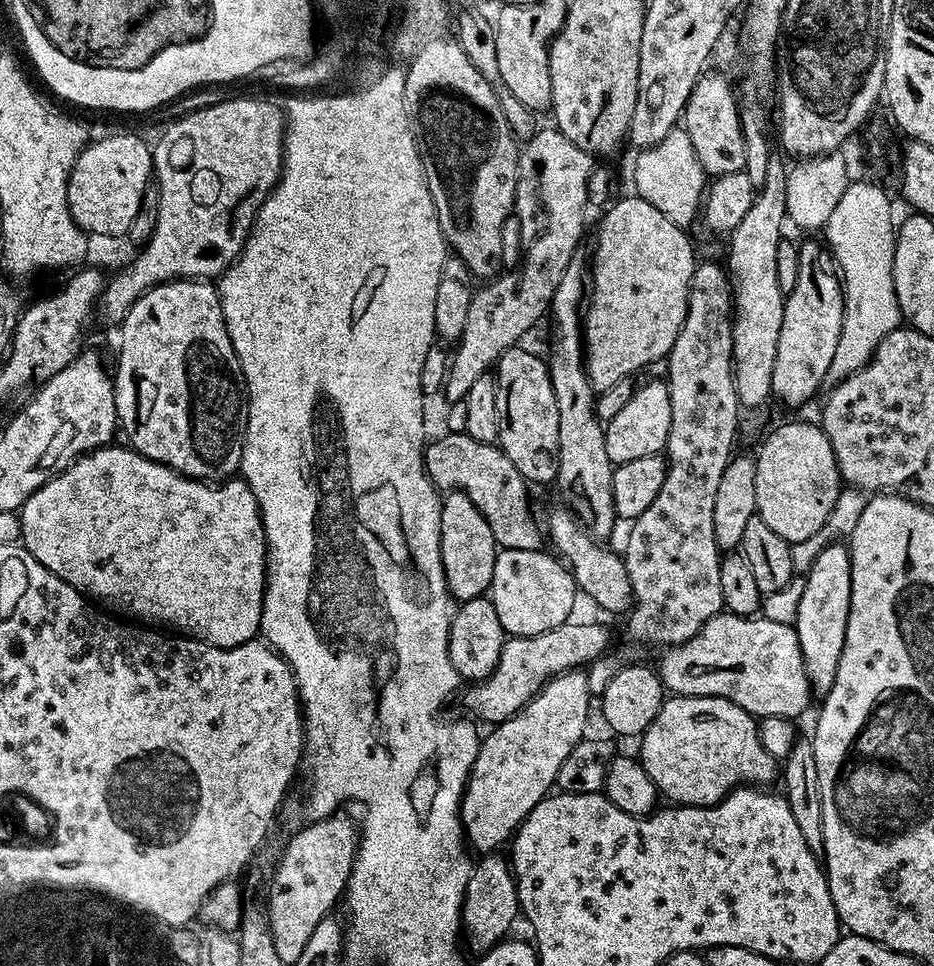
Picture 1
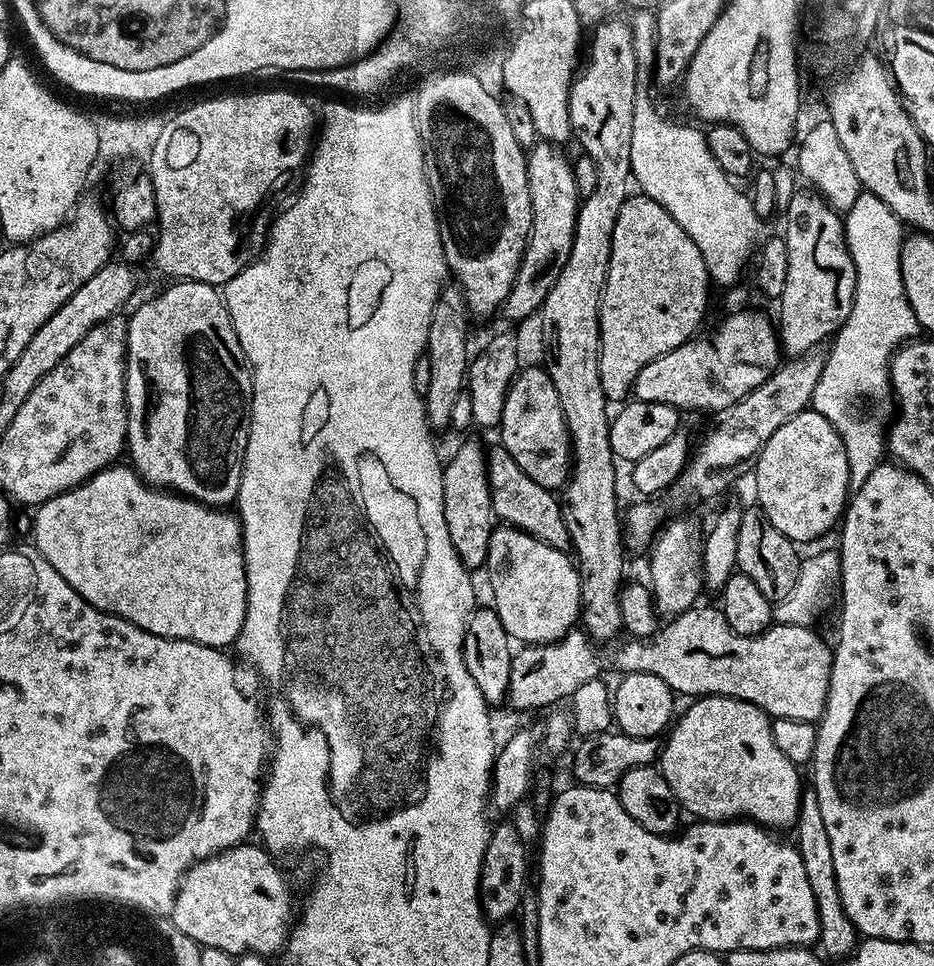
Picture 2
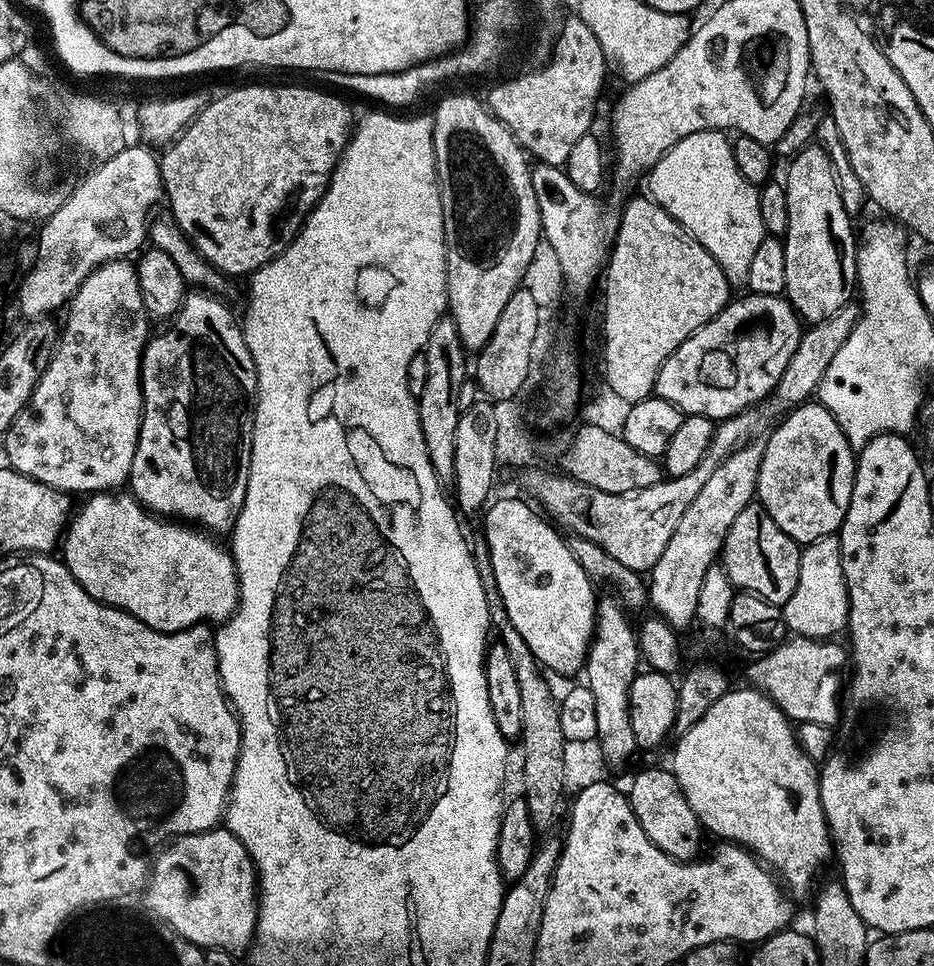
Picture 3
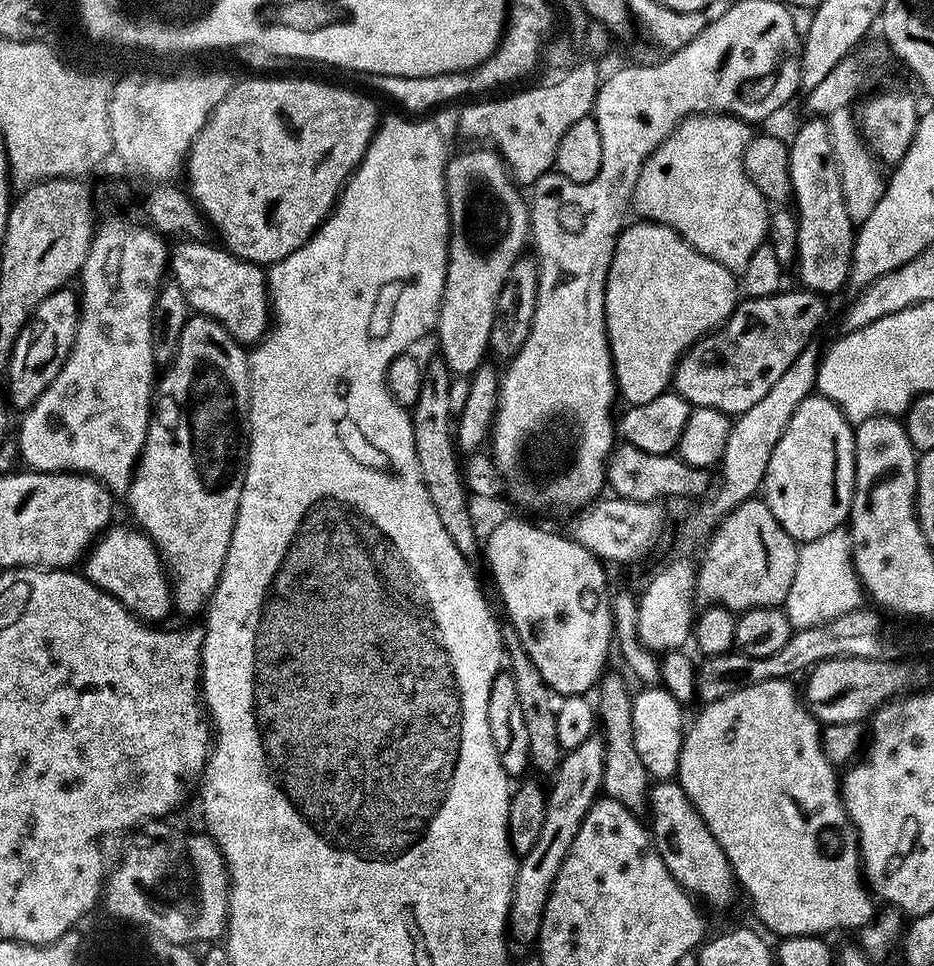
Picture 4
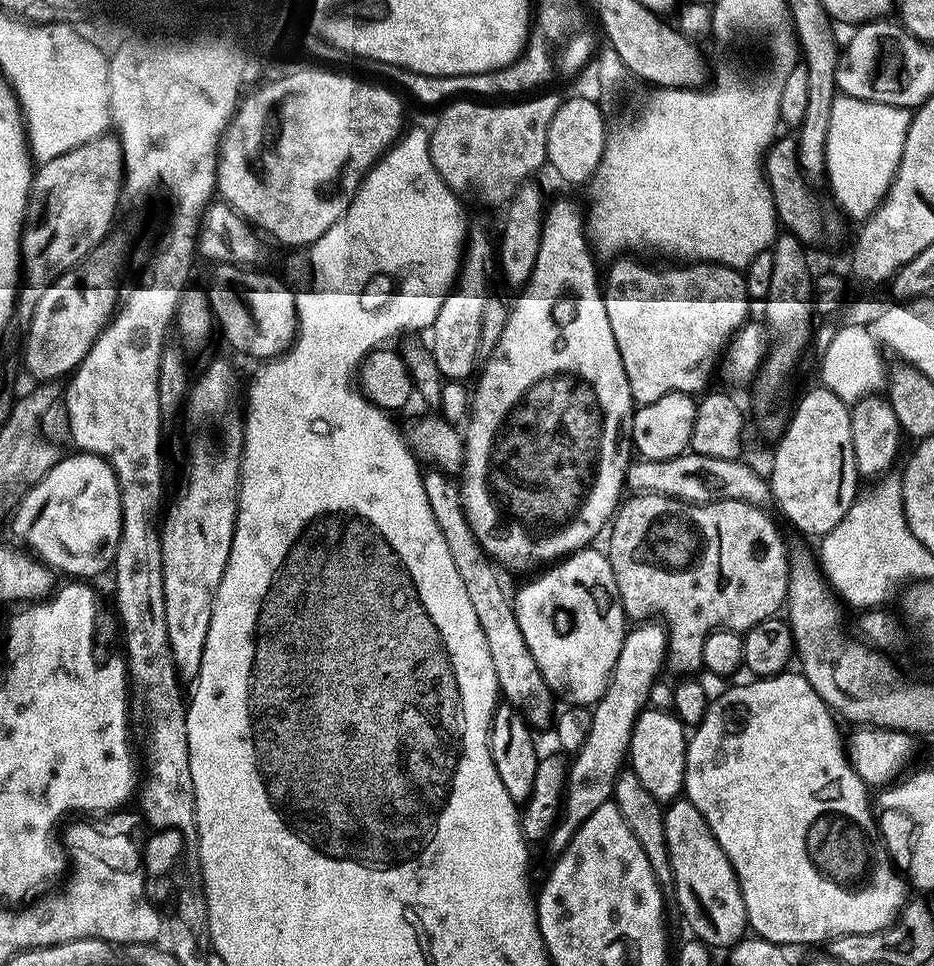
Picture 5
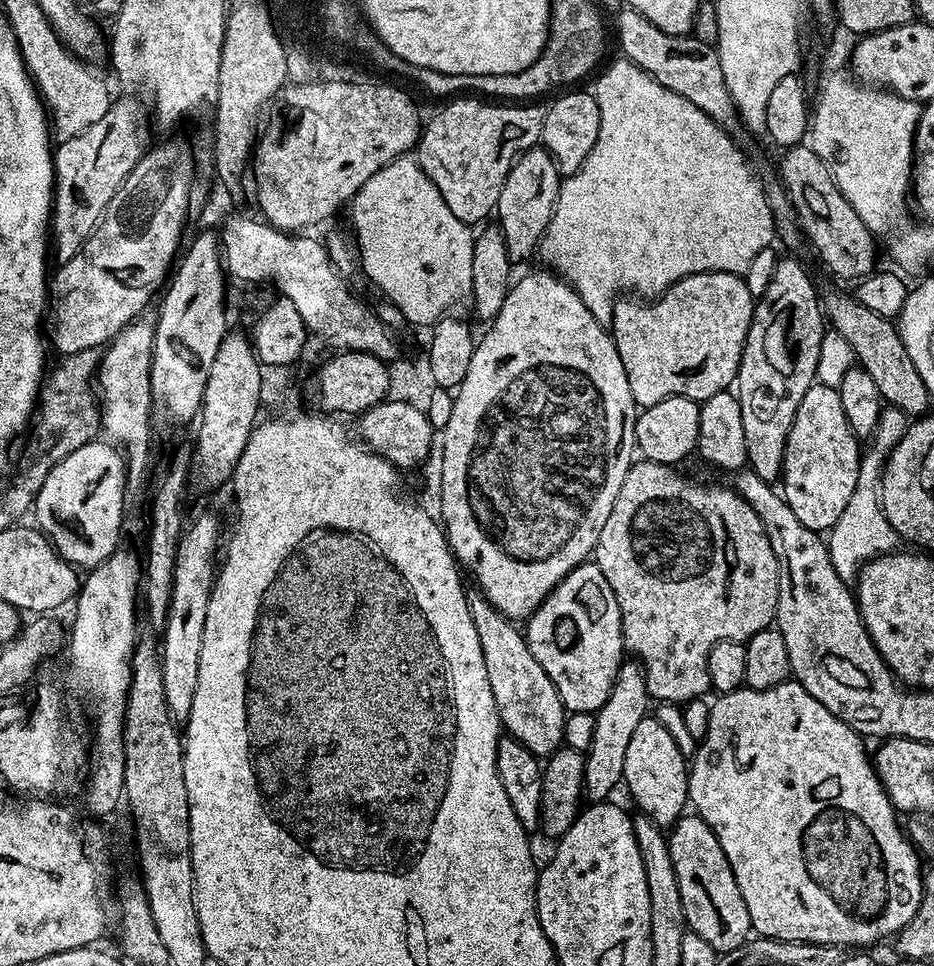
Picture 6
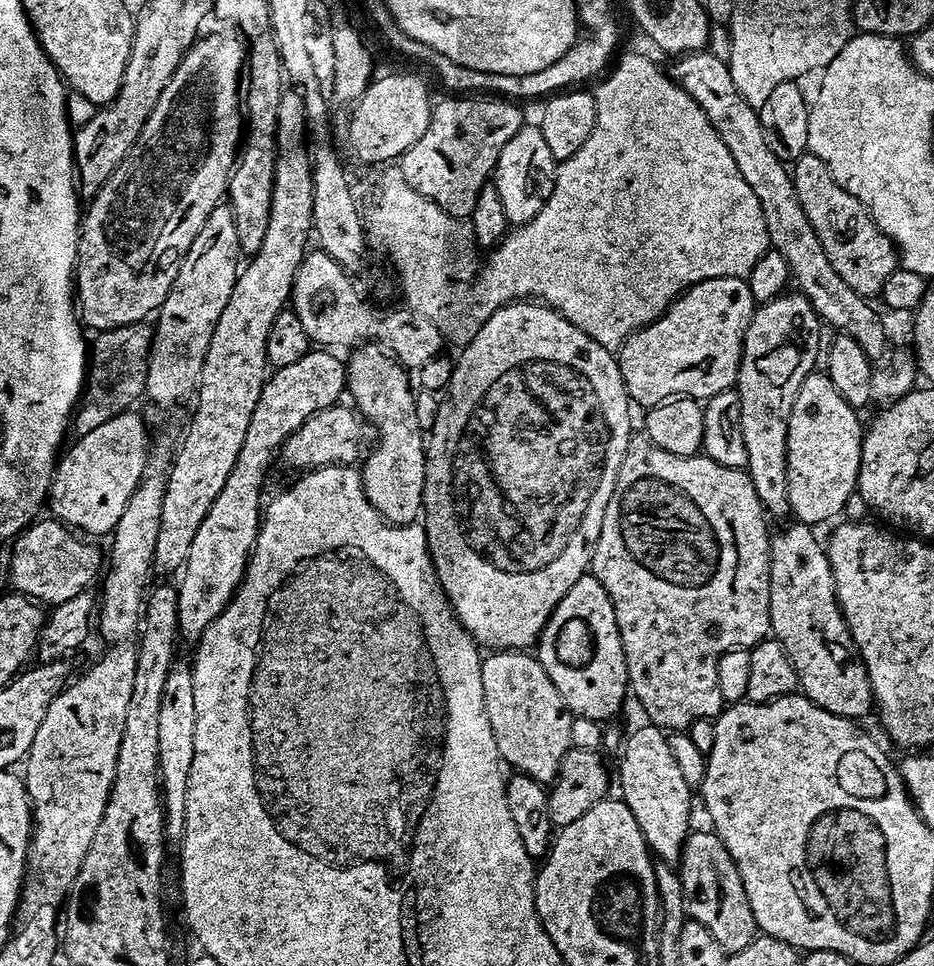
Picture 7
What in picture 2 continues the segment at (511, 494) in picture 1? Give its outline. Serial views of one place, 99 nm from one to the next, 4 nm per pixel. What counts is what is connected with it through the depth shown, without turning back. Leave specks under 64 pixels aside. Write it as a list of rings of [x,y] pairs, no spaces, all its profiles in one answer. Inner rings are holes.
[[[496,444],[495,447],[489,449],[488,457],[488,485],[491,488],[491,504],[493,515],[505,525],[518,528],[523,532],[538,537],[540,541],[546,542],[555,549],[569,551],[571,549],[571,540],[569,531],[566,530],[564,519],[561,516],[560,500],[557,495],[549,488],[538,485],[512,458],[509,452],[503,448],[503,445]]]

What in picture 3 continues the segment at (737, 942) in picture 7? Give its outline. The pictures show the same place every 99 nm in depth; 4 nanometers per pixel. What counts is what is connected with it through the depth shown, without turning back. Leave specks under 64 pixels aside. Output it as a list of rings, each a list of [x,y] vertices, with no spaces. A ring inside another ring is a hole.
[[[667,767],[642,769],[626,788],[626,795],[642,830],[646,830],[646,838],[650,838],[654,846],[676,860],[695,860],[701,855],[700,843],[706,839],[706,833],[694,810],[690,810],[690,802],[686,802],[671,770]]]

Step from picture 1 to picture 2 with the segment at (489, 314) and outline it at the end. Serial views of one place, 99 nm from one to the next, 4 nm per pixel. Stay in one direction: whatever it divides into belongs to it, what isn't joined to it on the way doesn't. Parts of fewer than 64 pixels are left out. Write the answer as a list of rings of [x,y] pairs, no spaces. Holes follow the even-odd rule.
[[[547,142],[535,143],[527,153],[528,157],[528,185],[530,186],[530,202],[532,203],[532,228],[528,232],[528,245],[524,247],[524,256],[514,278],[514,286],[504,300],[502,316],[508,320],[524,320],[527,316],[535,317],[544,304],[546,294],[550,294],[550,286],[558,278],[562,266],[566,266],[566,258],[572,249],[574,226],[576,225],[576,211],[580,208],[581,197],[574,182],[573,161],[563,156],[557,145]]]

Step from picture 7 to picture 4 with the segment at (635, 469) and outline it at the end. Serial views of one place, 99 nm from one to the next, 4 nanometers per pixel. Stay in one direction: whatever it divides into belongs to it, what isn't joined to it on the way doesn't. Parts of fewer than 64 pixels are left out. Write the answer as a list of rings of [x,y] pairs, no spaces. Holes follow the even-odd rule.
[[[753,498],[739,504],[708,537],[696,570],[696,598],[737,614],[751,608],[779,608],[790,594],[797,566],[797,541],[786,534],[763,499]]]

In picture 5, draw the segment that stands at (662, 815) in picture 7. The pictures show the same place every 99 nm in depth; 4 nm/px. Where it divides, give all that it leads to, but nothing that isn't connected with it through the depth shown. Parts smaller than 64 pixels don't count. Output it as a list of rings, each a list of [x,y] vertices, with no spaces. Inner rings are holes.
[[[649,706],[634,722],[628,747],[630,771],[638,774],[638,782],[642,782],[656,800],[671,802],[683,793],[688,741],[686,726],[676,717],[675,711]]]

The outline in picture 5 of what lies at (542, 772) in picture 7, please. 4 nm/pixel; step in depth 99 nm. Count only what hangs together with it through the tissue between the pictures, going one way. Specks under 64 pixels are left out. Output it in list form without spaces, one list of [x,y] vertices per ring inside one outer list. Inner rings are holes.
[[[425,471],[423,473],[426,498],[430,502],[430,510],[434,510],[434,518],[446,538],[446,546],[450,546],[450,558],[454,558],[454,567],[458,569],[462,583],[466,586],[466,595],[470,597],[470,603],[474,606],[474,615],[478,617],[478,622],[482,626],[482,634],[486,634],[486,646],[490,646],[490,658],[494,661],[494,674],[498,678],[500,687],[499,695],[513,708],[516,708],[533,729],[539,730],[539,728],[546,727],[547,724],[549,727],[554,716],[554,711],[552,712],[554,696],[538,670],[538,662],[534,662],[534,654],[530,654],[530,646],[526,646],[526,638],[522,638],[522,630],[516,621],[513,601],[510,599],[509,593],[508,596],[504,593],[504,588],[500,585],[500,578],[494,568],[496,566],[490,561],[488,553],[481,547],[479,541],[476,540],[472,527],[468,524],[469,513],[466,511],[466,504],[464,512],[464,504],[460,501],[459,490],[447,480],[449,477],[443,471],[432,471],[436,472]]]

